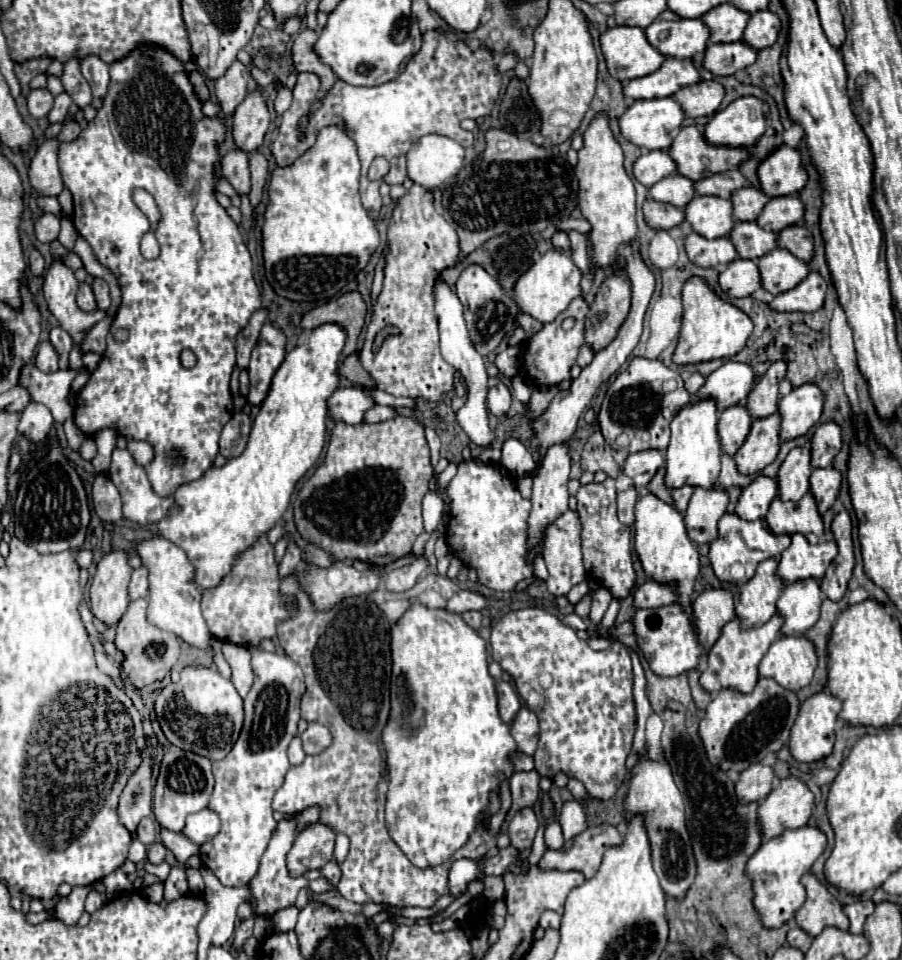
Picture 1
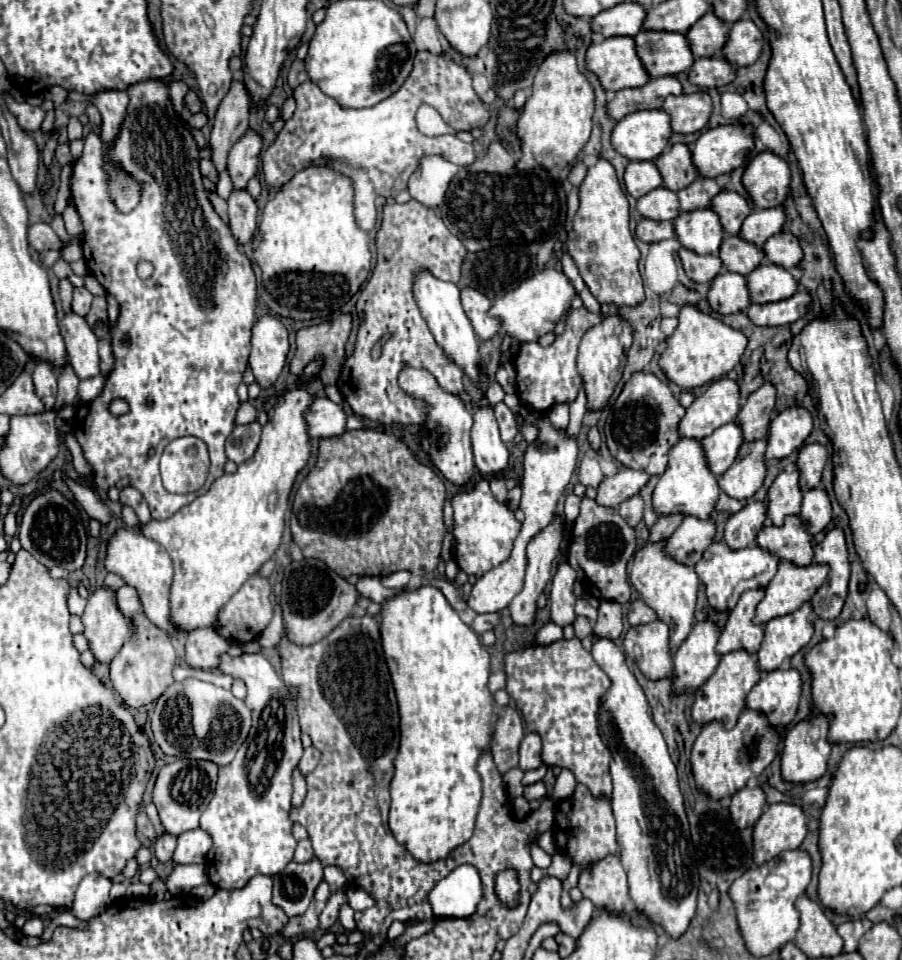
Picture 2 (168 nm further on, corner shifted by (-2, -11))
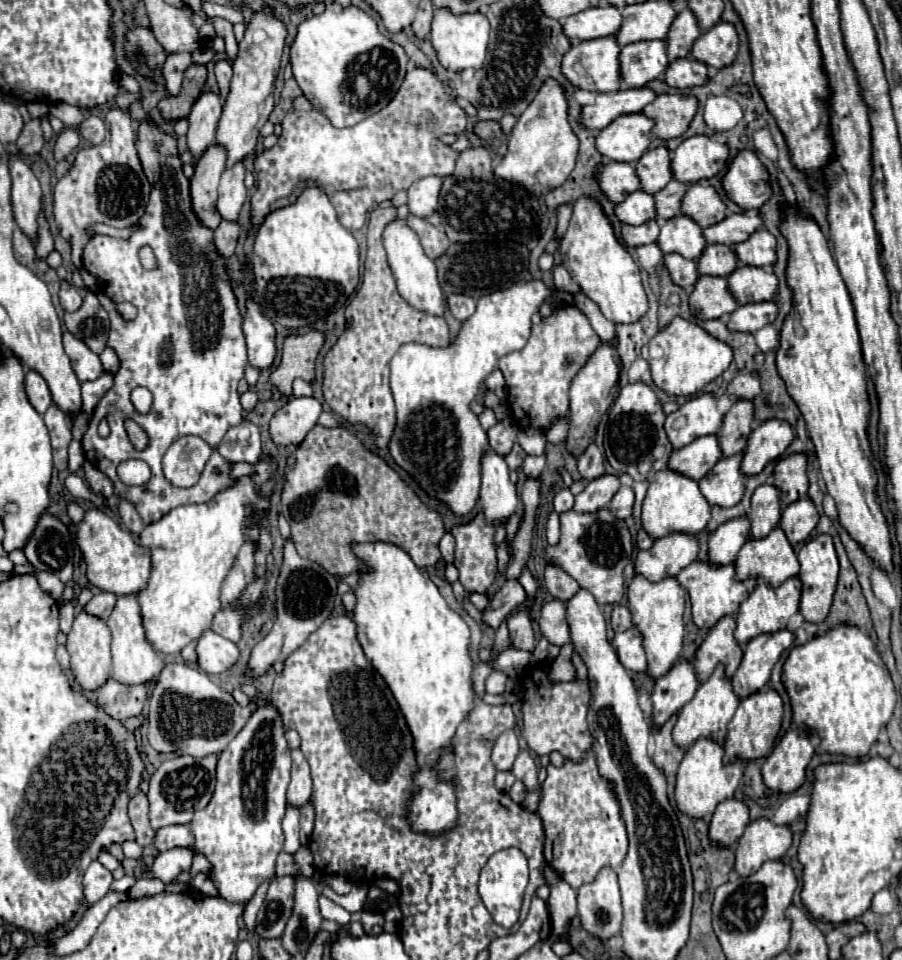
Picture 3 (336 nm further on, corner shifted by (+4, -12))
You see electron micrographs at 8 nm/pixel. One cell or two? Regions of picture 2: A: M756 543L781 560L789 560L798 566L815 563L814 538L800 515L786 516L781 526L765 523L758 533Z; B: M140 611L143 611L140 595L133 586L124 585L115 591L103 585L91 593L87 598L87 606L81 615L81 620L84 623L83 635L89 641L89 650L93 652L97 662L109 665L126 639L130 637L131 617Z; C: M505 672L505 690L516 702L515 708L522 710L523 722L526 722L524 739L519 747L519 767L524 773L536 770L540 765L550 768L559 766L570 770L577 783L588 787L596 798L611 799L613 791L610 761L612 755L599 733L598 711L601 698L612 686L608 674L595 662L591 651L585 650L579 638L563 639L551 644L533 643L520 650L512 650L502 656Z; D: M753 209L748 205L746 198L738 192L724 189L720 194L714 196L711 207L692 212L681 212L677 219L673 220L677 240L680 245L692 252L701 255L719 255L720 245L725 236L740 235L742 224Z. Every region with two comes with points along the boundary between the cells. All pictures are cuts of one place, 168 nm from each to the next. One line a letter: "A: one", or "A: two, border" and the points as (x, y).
A: one
B: two, border (116, 591), (114, 595), (116, 606), (129, 620)
C: two, border (525, 731), (533, 731), (539, 737), (541, 741), (540, 759), (543, 764)
D: two, border (711, 207), (719, 217), (721, 227), (726, 235)

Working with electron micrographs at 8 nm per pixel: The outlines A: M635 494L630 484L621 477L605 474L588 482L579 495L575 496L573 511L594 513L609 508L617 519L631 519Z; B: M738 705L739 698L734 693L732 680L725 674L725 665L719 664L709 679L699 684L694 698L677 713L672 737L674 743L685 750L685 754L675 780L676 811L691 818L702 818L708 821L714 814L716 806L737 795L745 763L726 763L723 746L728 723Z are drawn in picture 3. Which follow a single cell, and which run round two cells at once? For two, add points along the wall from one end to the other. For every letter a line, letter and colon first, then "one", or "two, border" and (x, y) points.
A: two, border (622, 481), (617, 491), (609, 500), (609, 507)
B: two, border (722, 746), (710, 738), (702, 736), (685, 750)

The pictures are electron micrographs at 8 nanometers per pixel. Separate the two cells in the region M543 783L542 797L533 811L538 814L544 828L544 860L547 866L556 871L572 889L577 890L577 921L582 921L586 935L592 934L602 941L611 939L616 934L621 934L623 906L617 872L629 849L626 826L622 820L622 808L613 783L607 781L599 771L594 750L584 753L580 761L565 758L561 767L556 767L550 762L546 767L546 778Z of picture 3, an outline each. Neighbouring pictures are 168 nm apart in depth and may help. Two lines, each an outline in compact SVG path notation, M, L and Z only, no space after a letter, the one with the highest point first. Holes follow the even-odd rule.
M594 750L584 753L580 761L565 758L561 767L552 762L546 767L546 778L542 785L542 797L534 809L542 821L545 834L543 848L544 860L547 866L556 871L574 890L591 883L604 867L619 870L629 849L629 839L626 826L622 820L622 808L613 788L613 783L607 781L599 771Z
M604 867L591 883L582 885L577 890L577 921L582 921L582 927L586 929L586 935L592 934L598 939L611 939L616 934L621 934L623 921L623 906L617 870Z

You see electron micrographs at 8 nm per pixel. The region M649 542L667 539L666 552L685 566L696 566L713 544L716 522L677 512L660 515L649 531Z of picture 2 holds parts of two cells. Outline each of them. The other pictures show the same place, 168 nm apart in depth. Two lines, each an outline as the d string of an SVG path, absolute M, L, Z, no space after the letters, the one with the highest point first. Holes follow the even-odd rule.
M681 512L660 515L656 524L653 524L649 531L649 542L656 542L672 536L676 528L680 527L683 518L685 515Z
M685 515L680 527L667 537L666 552L685 566L696 566L713 544L715 534L716 522L712 518L701 520L697 516Z

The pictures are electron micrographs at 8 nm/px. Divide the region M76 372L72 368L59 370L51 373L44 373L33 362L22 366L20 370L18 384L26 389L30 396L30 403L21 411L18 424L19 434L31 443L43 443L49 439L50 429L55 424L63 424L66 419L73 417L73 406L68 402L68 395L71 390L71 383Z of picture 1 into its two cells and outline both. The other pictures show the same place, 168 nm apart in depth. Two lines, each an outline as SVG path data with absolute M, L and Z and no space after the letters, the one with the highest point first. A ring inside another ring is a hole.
M31 362L22 366L17 385L26 389L30 402L41 403L52 412L55 424L63 424L74 414L67 398L75 375L72 368L44 373Z
M30 402L21 411L17 429L31 443L43 443L49 439L53 425L52 412L41 403Z

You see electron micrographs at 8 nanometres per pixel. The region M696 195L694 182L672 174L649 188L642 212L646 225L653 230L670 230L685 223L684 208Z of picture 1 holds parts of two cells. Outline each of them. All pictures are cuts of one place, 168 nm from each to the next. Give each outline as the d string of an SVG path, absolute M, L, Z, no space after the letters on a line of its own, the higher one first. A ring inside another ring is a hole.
M672 174L652 185L647 197L684 210L695 195L694 182L691 179L682 177L680 174Z
M646 199L642 206L642 212L646 225L653 230L670 230L676 226L682 226L685 223L684 210L660 203L654 199Z

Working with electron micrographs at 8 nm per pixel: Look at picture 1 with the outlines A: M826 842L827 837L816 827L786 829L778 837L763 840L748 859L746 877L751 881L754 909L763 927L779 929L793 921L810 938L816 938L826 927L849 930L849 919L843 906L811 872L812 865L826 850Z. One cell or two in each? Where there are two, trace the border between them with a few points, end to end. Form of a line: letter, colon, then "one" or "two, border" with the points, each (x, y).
A: two, border (810, 872), (800, 879), (805, 898), (793, 921)

